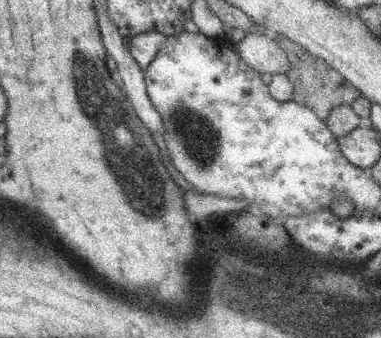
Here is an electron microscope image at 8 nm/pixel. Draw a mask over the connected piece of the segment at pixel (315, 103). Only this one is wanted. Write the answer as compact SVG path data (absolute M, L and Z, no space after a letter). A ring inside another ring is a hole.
M283 35L275 36L273 41L285 51L288 57L289 69L284 75L292 83L293 97L295 103L299 103L313 110L313 113L323 122L327 121L329 111L335 105L350 105L350 103L359 96L359 90L356 90L343 76L325 61L315 57L313 54L305 51L303 47L284 38Z

